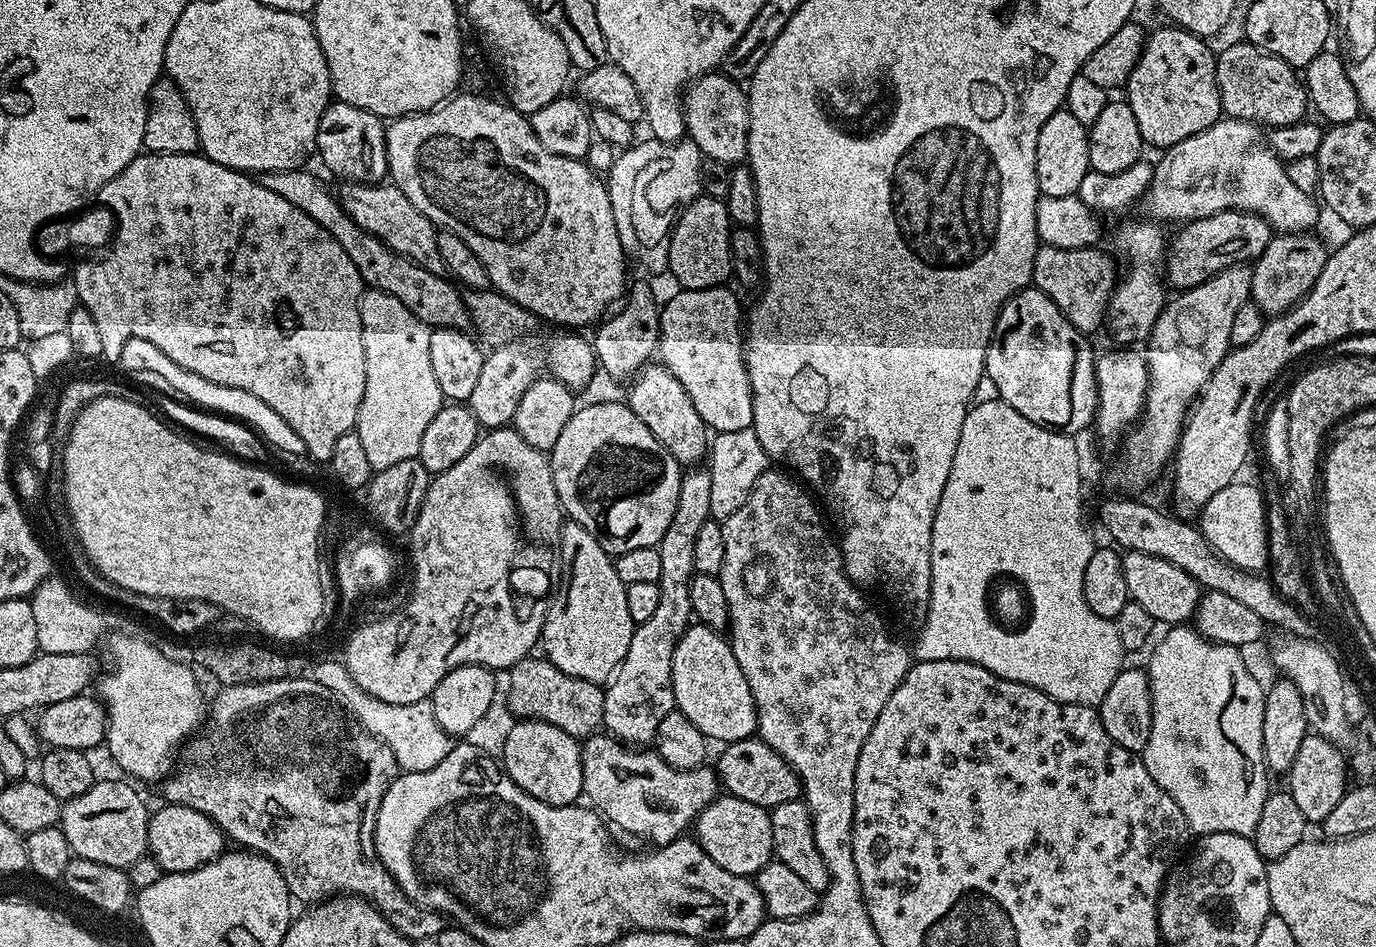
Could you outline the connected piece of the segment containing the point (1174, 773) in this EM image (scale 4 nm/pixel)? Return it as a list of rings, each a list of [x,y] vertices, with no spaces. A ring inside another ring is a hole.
[[[1172,626],[1167,629],[1168,632],[1160,641],[1155,641],[1151,649],[1152,657],[1146,663],[1148,681],[1150,682],[1150,694],[1152,695],[1152,725],[1150,726],[1150,742],[1146,742],[1142,753],[1142,759],[1146,770],[1150,770],[1150,778],[1158,782],[1158,786],[1178,806],[1182,806],[1182,814],[1186,814],[1186,822],[1189,829],[1197,837],[1209,836],[1225,832],[1226,834],[1242,834],[1249,838],[1255,837],[1258,818],[1262,815],[1262,806],[1266,802],[1270,785],[1270,773],[1268,767],[1264,765],[1264,751],[1262,750],[1262,722],[1264,721],[1264,694],[1265,685],[1256,681],[1254,673],[1248,669],[1248,664],[1243,660],[1241,649],[1230,646],[1229,644],[1216,644],[1212,640],[1207,640],[1205,636],[1200,635],[1192,626]]]

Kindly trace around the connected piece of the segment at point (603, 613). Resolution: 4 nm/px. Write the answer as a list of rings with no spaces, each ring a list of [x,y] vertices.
[[[561,523],[558,528],[560,581],[548,604],[539,643],[542,648],[544,644],[543,655],[558,666],[562,674],[603,685],[612,677],[622,658],[626,658],[626,650],[630,650],[634,625],[626,603],[628,585],[618,578],[613,557],[596,541],[594,534],[580,524],[567,523]]]

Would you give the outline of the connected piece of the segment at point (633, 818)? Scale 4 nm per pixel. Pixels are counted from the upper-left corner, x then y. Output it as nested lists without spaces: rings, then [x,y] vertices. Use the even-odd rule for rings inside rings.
[[[592,734],[583,741],[580,766],[587,803],[611,827],[613,824],[632,836],[641,836],[652,846],[681,839],[698,813],[718,795],[718,777],[711,767],[678,770],[666,766],[655,751],[625,746],[607,734]]]

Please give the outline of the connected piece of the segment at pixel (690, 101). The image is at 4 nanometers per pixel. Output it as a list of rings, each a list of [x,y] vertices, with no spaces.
[[[720,70],[707,72],[684,89],[682,107],[687,139],[696,143],[701,157],[729,166],[739,165],[747,157],[750,122],[748,94],[737,81]]]

